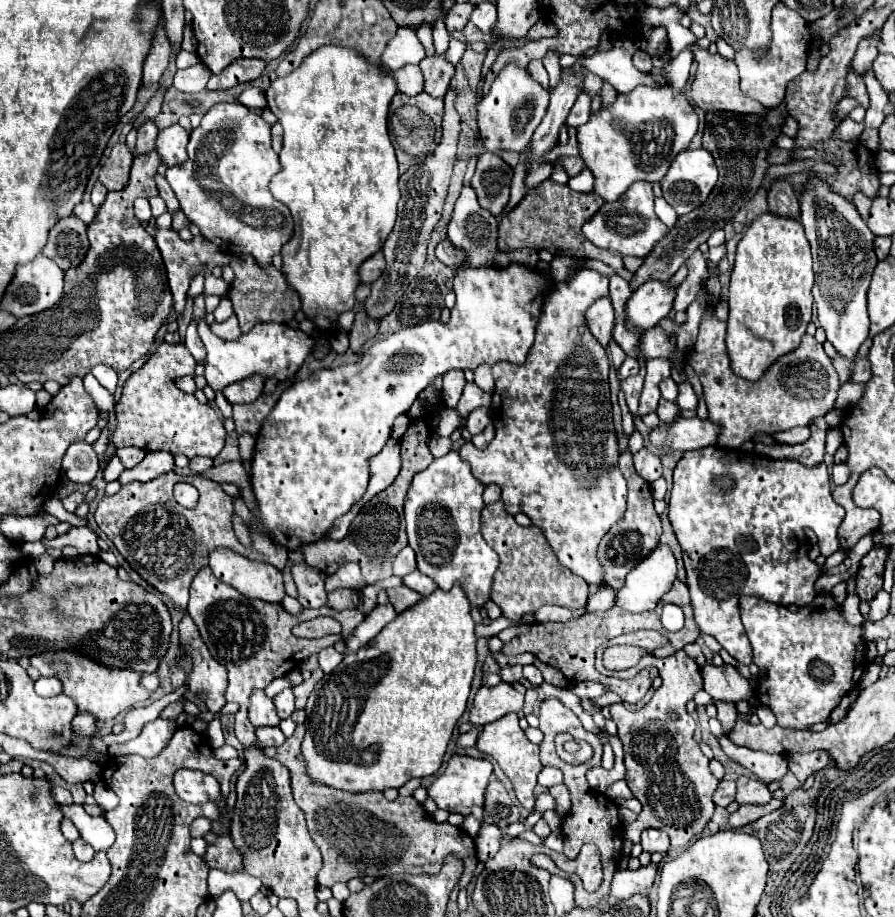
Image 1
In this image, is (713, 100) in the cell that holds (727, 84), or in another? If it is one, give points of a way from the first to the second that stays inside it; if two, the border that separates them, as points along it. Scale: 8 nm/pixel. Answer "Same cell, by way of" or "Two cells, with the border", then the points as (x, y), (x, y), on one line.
Same cell, by way of (716, 90)

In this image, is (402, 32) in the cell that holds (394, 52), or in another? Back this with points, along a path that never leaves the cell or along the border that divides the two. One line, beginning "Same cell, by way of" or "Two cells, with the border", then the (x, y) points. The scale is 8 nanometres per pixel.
Same cell, by way of (405, 45)

